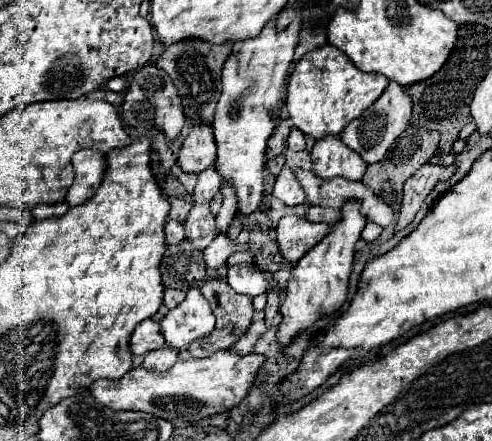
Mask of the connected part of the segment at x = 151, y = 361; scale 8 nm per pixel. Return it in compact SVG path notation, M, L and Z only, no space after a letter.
M164 347L164 349L156 349L156 351L148 353L142 361L142 367L152 373L162 373L162 371L168 371L176 363L176 359L178 359L178 351Z

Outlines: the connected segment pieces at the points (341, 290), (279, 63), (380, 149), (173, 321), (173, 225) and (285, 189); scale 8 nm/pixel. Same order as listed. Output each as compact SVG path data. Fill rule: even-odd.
M350 201L342 209L342 221L332 225L328 237L314 245L292 269L290 281L286 285L286 301L280 305L280 325L278 325L278 345L292 343L300 333L304 333L316 319L330 315L342 307L348 295L348 279L352 273L354 245L366 225L366 217L360 215L360 203Z
M276 17L254 39L234 43L234 53L224 63L222 95L214 115L214 137L218 145L216 169L224 183L232 183L236 191L236 217L244 219L254 213L262 199L262 173L266 163L266 143L274 131L270 117L272 107L282 105L284 79L292 63L300 33L300 19L294 19L288 29L276 31Z
M390 81L388 89L382 93L382 97L362 113L360 119L352 121L340 135L340 139L352 149L356 151L368 165L370 163L378 163L380 159L384 159L384 155L388 153L388 149L392 147L392 143L402 135L402 131L408 127L410 123L410 111L412 111L412 103L410 97L406 93L406 89L394 81Z
M190 289L184 303L168 311L160 325L166 345L180 351L214 329L214 315L204 295L198 289Z
M170 219L166 223L164 233L166 233L166 245L178 245L180 241L184 241L184 227L182 227L180 221Z
M284 167L282 173L276 177L274 195L286 205L302 205L302 203L306 203L304 189L300 187L300 181L296 179L296 175L294 175L294 171L290 167Z

